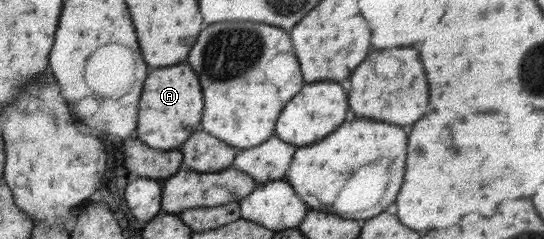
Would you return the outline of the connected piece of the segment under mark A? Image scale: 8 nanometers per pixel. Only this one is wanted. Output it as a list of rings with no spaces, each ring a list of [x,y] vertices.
[[[189,64],[159,68],[149,74],[145,84],[145,94],[141,100],[141,116],[139,116],[139,138],[149,142],[149,146],[157,150],[171,150],[181,146],[193,132],[203,130],[203,88],[199,84],[199,76]]]

